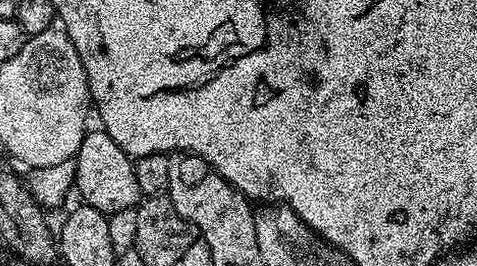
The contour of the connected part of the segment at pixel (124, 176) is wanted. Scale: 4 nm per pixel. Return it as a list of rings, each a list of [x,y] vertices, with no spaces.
[[[89,129],[84,135],[74,159],[76,164],[75,193],[81,194],[83,205],[93,206],[110,215],[114,212],[131,210],[140,205],[142,195],[138,188],[138,180],[134,180],[133,159],[129,158],[103,129]]]

